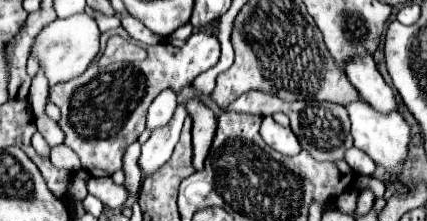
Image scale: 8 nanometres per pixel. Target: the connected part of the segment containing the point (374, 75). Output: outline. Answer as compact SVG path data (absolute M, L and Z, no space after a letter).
M371 55L351 57L345 63L345 73L351 81L351 85L359 91L359 97L373 105L377 111L395 111L395 93L393 89L383 81L381 73L375 67L375 61Z

